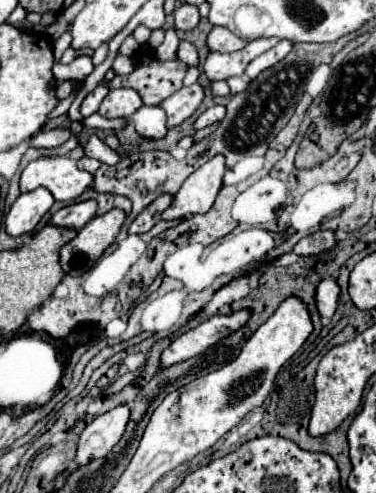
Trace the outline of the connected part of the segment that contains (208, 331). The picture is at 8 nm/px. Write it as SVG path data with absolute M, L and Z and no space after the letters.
M243 308L243 310L231 312L227 316L219 314L219 316L213 316L205 322L201 322L199 326L187 330L179 338L175 338L165 348L165 352L161 354L161 368L197 356L199 352L213 346L213 342L219 342L219 340L231 336L233 332L237 332L239 328L243 328L249 322L249 318L251 318L251 310Z

